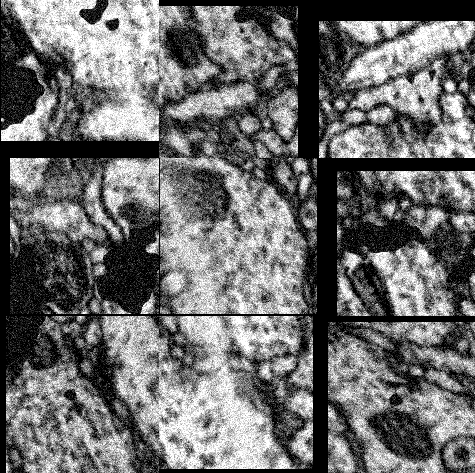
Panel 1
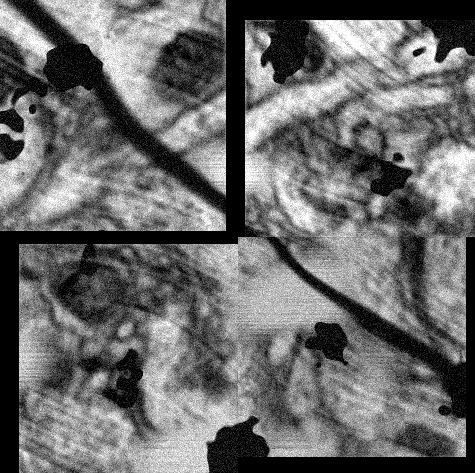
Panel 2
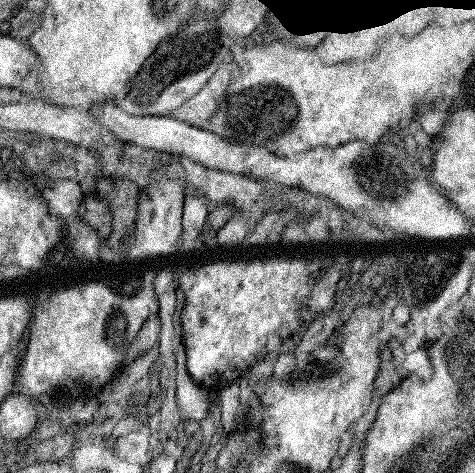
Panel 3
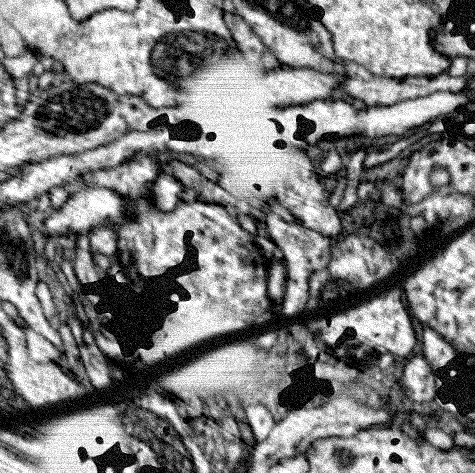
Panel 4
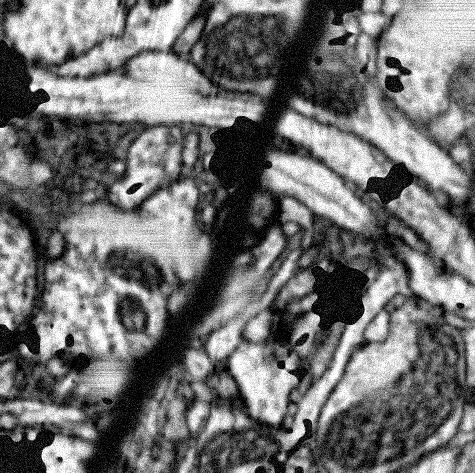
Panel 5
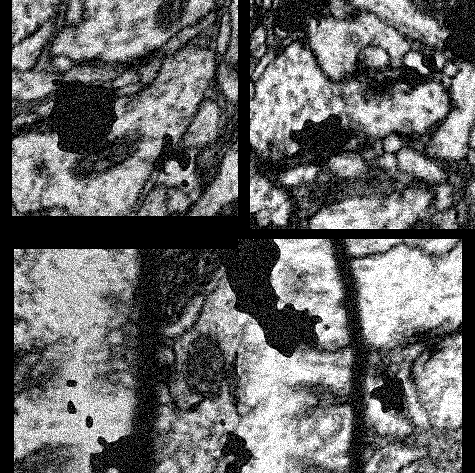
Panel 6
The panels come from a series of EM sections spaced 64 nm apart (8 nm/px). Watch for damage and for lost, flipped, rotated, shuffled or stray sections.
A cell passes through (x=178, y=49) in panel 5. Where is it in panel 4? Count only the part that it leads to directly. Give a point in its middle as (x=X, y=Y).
(x=261, y=59)

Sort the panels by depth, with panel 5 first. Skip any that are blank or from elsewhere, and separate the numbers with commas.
5, 4, 3, 2, 6, 1

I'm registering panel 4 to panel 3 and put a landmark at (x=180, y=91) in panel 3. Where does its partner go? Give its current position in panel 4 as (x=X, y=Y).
(x=279, y=38)

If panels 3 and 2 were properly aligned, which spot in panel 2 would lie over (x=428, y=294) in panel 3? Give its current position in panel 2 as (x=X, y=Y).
(x=97, y=316)

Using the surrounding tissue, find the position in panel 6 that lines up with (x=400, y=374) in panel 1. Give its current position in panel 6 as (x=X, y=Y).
(x=137, y=86)

